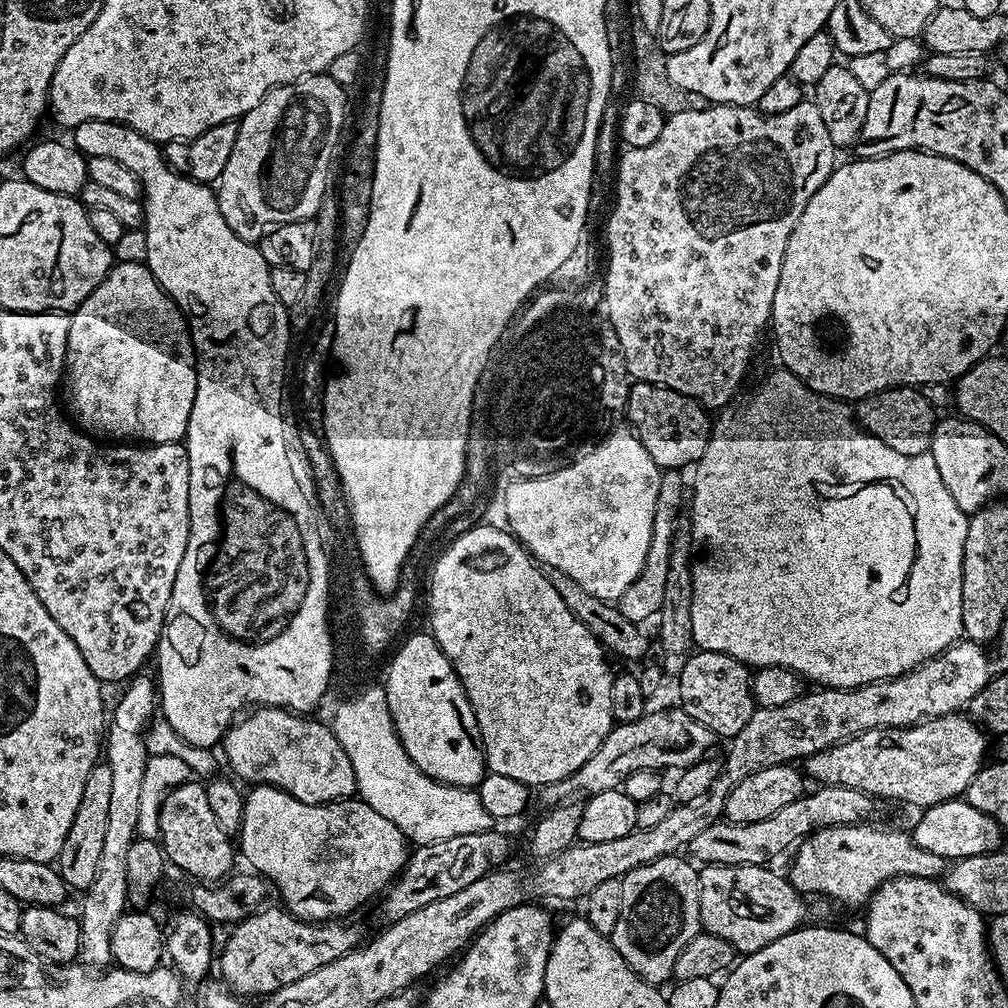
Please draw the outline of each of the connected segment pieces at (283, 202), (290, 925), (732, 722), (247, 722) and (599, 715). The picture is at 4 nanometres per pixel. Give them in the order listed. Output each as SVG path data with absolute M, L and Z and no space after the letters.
M326 74L305 76L304 79L297 80L295 84L284 84L280 88L272 88L261 98L258 106L254 106L254 110L240 117L238 138L234 138L234 151L230 153L230 158L226 161L226 170L222 170L218 187L215 189L216 201L219 202L222 210L222 218L226 218L226 226L230 226L230 230L234 230L238 238L249 242L259 242L264 237L265 230L275 225L311 220L317 215L315 212L319 210L320 203L324 200L324 191L328 188L328 171L332 168L332 155L336 152L336 143L339 142L340 131L344 128L344 96L346 96L346 89L338 82L334 82L334 78Z
M261 907L245 920L239 921L231 929L233 932L229 934L224 949L218 952L219 979L228 991L240 998L263 998L282 986L298 982L298 978L314 974L318 966L326 966L326 962L342 958L365 939L364 928L360 924L348 924L352 922L340 920L300 920L283 907L268 907Z
M696 650L687 657L678 677L680 700L678 706L694 722L702 722L717 738L731 738L750 722L756 711L756 699L752 697L752 672L749 665L742 663L725 652Z
M260 706L260 707L257 707L255 710L249 711L247 715L248 714L249 716L246 717L245 720L243 720L243 718L237 719L235 723L233 723L231 727L229 727L227 731L225 731L224 733L224 739L222 741L222 749L224 748L224 756L226 759L228 760L273 760L273 762L276 763L276 780L274 779L275 787L281 788L283 792L285 792L286 794L290 794L294 798L298 798L298 802L306 802L307 804L335 804L337 802L347 801L349 798L355 797L357 795L356 779L354 778L354 765L351 764L350 762L350 754L346 754L346 750L342 750L342 742L338 742L338 738L335 736L335 734L333 734L331 727L329 727L327 723L319 724L318 721L312 720L316 718L309 718L307 715L304 715L304 714L297 715L297 713L290 712L286 708L266 708L266 707Z
M480 524L477 528L462 533L437 558L436 565L432 568L432 585L428 588L428 620L432 623L430 635L438 642L438 646L452 663L452 669L456 671L466 698L474 710L480 741L484 747L487 771L502 774L506 778L514 778L514 782L522 782L529 786L543 786L573 776L582 766L582 762L586 762L586 758L590 758L590 754L594 754L594 750L602 746L606 734L610 734L614 726L610 714L610 686L614 672L613 669L608 669L608 664L604 661L605 649L601 648L594 634L590 634L590 630L586 630L586 626L582 626L582 622L578 622L578 618L570 614L566 602L562 602L554 586L546 582L541 565L533 559L528 549L512 535L511 531L501 528L495 528L492 524Z

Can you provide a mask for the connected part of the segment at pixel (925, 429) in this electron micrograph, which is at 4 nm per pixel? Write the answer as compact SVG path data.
M897 386L875 392L859 401L854 408L854 419L865 432L886 442L890 450L898 450L898 454L917 456L931 449L932 431L938 423L938 412L919 387Z

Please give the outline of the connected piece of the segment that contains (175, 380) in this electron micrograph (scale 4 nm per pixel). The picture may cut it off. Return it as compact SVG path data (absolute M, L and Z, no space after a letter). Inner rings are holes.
M113 263L106 278L71 313L68 351L66 388L68 384L75 419L85 433L144 444L174 444L187 437L196 393L196 353L184 313L164 293L147 263Z

